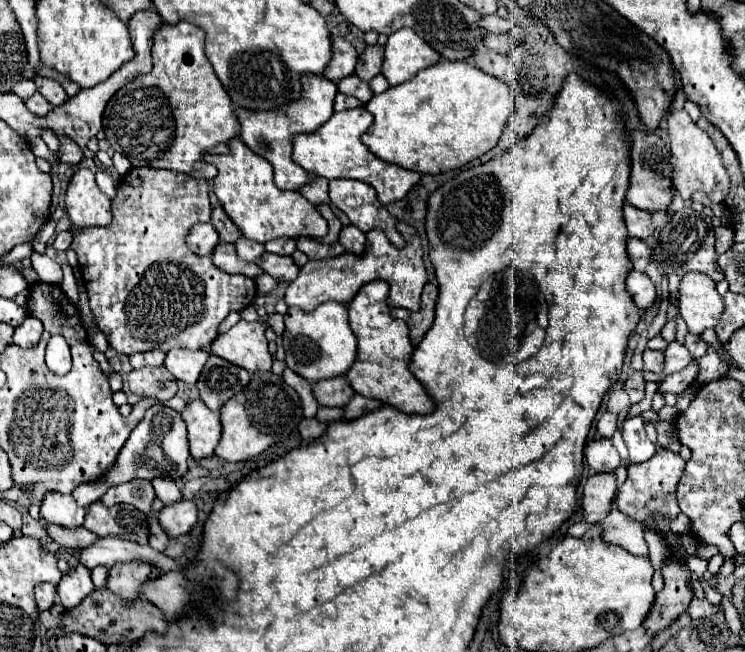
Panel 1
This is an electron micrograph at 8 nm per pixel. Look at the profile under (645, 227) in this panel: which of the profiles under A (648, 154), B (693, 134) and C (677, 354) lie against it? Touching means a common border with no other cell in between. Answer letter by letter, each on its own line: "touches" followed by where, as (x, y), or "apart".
A: touches (638, 208)
B: apart
C: apart

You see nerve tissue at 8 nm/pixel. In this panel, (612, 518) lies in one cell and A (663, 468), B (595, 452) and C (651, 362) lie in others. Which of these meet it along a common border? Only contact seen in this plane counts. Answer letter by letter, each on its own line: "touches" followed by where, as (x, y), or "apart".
A: touches (629, 516)
B: apart
C: apart

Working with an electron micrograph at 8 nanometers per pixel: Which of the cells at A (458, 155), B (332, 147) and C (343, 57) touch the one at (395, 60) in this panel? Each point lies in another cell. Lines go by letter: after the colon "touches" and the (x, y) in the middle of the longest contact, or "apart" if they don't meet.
A: touches (417, 73)
B: apart
C: apart

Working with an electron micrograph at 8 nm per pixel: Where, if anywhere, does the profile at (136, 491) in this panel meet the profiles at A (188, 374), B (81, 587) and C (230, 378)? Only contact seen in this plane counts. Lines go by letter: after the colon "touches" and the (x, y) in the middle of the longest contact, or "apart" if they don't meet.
A: apart
B: apart
C: apart

